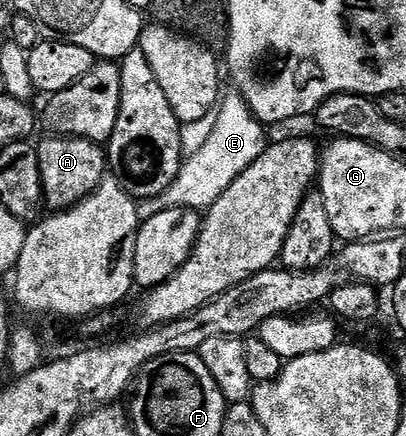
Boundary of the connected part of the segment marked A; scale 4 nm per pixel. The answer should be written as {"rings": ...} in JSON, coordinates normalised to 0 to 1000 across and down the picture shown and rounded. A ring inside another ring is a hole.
{"rings":[[[116,310],[108,317],[108,323],[94,326],[91,333],[99,420],[106,431],[103,468],[126,484],[175,479],[209,459],[251,420],[266,394],[268,381],[256,335],[197,314]]]}

